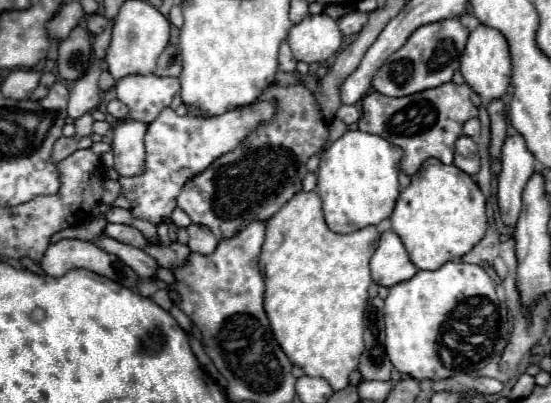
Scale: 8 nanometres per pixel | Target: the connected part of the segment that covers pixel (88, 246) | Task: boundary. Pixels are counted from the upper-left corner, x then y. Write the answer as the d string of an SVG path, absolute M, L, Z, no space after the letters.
M62 239L50 245L44 259L40 261L40 267L50 277L62 277L70 269L82 267L108 277L128 289L136 289L138 285L138 275L126 263L122 263L122 259L106 253L90 241L80 239Z

